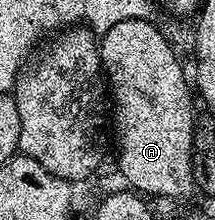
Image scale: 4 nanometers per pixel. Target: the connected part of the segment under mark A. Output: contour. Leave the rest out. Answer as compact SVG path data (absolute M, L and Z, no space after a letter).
M128 18L113 25L99 39L101 66L109 86L111 117L115 119L117 165L132 190L143 195L187 199L196 192L193 173L195 110L191 85L183 67L162 31L149 19Z

